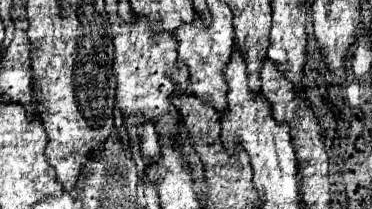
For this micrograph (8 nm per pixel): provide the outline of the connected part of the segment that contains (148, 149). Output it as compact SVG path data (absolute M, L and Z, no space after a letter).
M146 122L146 126L142 126L144 130L144 140L142 140L142 156L146 158L158 158L158 134L152 126L152 122Z

